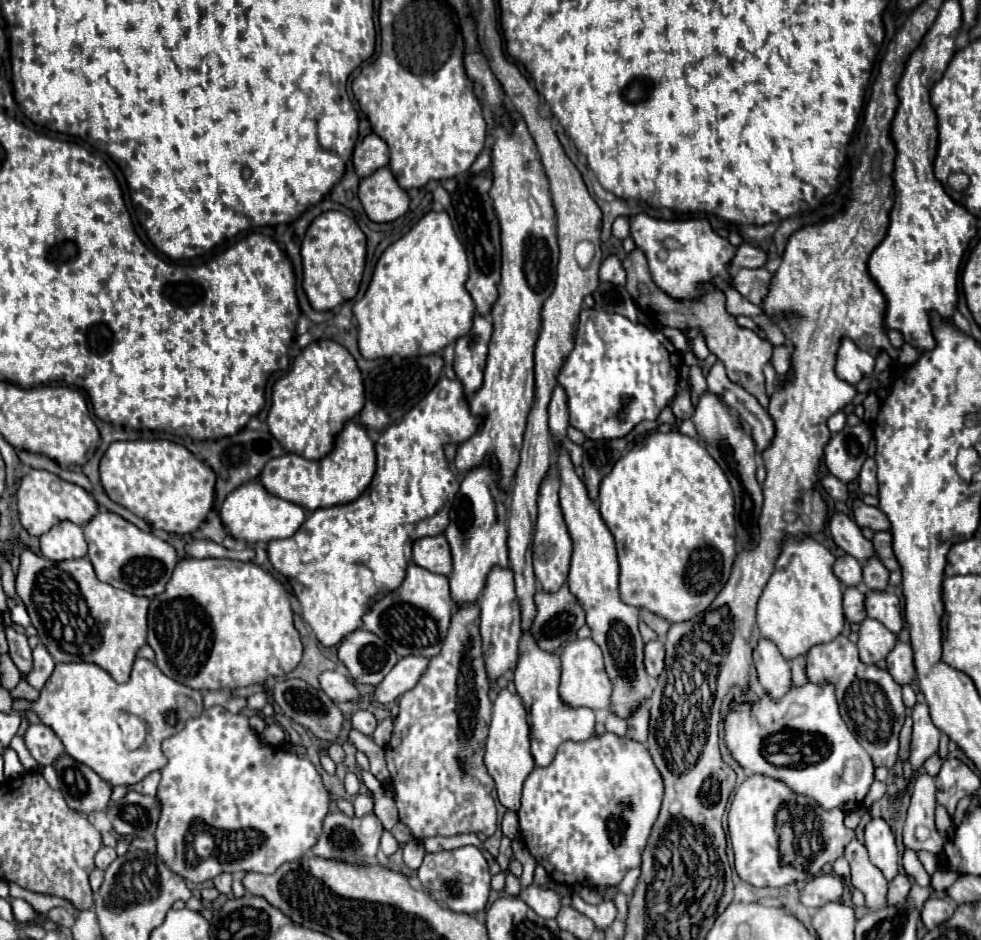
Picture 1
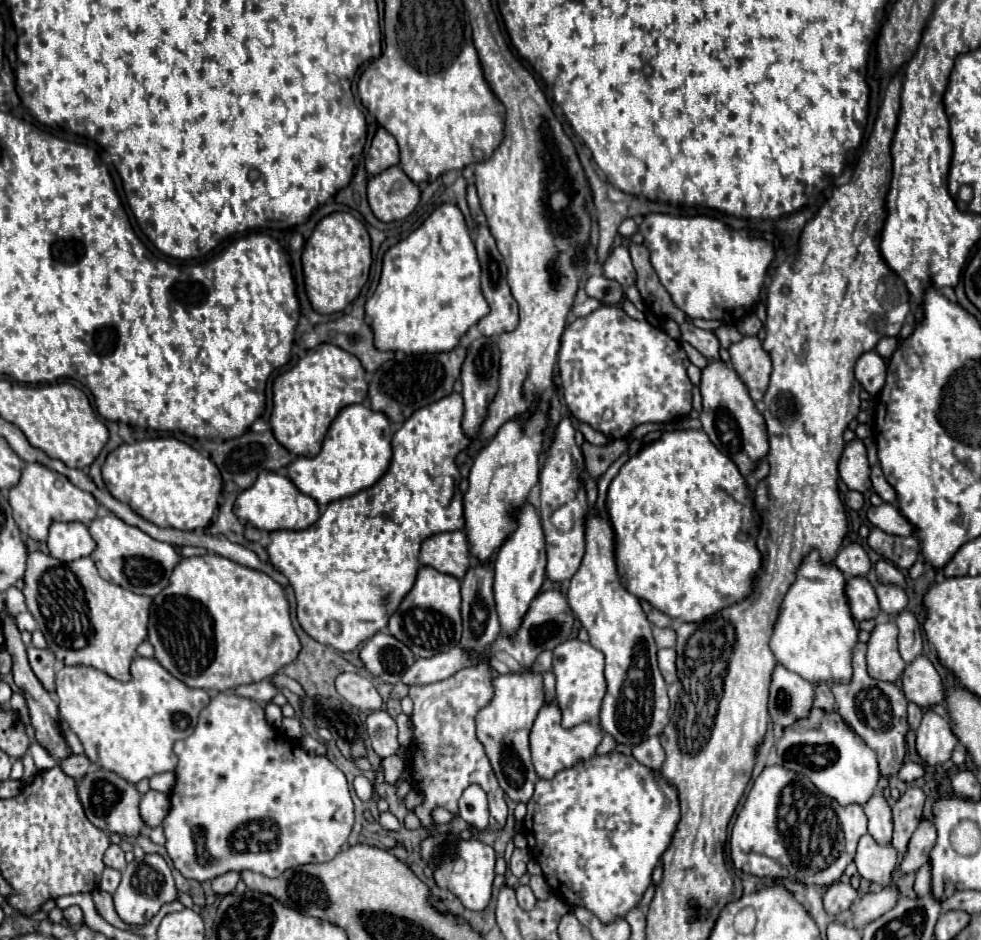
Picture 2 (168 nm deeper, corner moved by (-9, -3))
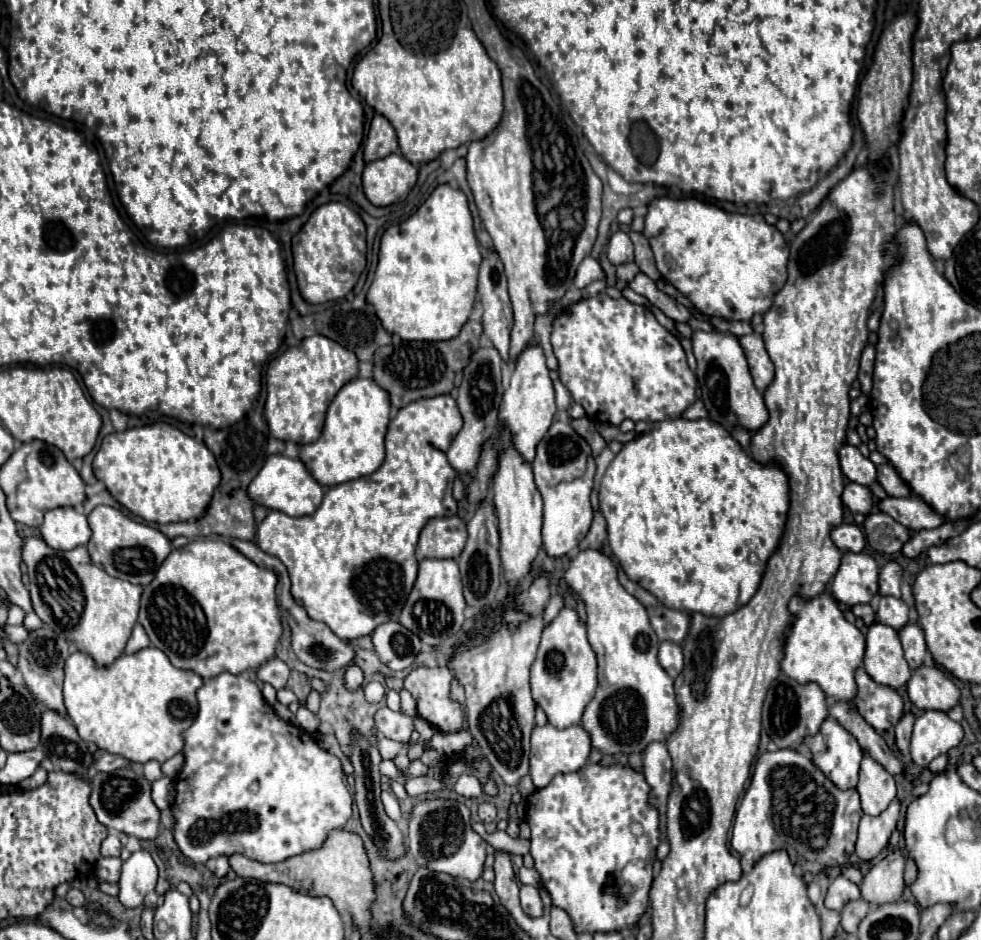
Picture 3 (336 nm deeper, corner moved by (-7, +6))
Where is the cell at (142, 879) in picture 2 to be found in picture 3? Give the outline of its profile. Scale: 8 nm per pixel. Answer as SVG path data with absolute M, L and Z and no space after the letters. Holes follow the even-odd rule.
M139 850L131 854L121 868L119 900L125 908L137 908L143 898L155 890L157 866L149 852Z

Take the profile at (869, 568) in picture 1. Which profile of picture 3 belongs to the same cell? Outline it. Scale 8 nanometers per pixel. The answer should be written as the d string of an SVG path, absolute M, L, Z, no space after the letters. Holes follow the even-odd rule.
M883 596L877 604L877 622L889 624L891 628L901 630L901 624L909 622L909 608L903 600L893 596Z

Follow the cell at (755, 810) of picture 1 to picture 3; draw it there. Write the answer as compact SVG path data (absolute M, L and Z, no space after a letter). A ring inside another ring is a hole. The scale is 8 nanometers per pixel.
M795 750L765 752L755 762L751 784L735 814L731 846L739 854L751 852L755 860L759 860L761 856L773 850L795 850L807 872L821 872L827 866L845 866L849 862L849 856L855 852L857 826L859 826L861 816L863 816L863 810L861 810L859 794L855 788L839 790L801 752L795 752Z

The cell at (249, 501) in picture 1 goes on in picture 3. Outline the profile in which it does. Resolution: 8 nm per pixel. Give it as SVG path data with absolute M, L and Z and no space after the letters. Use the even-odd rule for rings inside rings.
M273 454L267 458L259 474L249 484L249 496L255 504L261 504L269 510L279 510L285 512L287 516L307 516L319 508L323 500L323 488L299 458Z

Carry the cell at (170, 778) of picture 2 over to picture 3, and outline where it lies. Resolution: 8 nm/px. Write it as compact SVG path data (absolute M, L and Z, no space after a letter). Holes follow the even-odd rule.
M179 752L179 754L175 754L173 758L169 758L169 760L165 760L165 762L163 762L163 774L165 774L165 776L169 776L169 778L175 778L175 776L181 772L183 762L185 762L185 756L183 756L181 752Z

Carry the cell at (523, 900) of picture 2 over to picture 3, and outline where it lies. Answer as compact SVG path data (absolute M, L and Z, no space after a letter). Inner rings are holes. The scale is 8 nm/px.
M521 886L521 906L523 906L525 914L529 914L533 918L537 918L537 916L541 916L541 912L545 912L539 890L533 886Z

